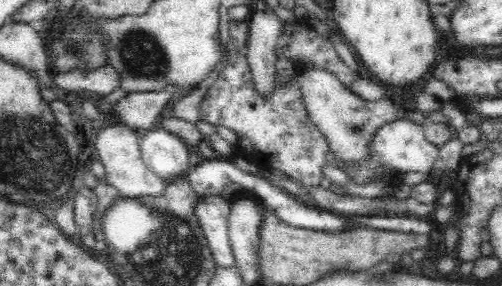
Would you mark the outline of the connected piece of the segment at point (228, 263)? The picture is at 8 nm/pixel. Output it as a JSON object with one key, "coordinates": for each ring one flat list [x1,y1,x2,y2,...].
{"coordinates":[[219,194,204,195,194,208,194,213,200,219,200,227,204,229,212,256,217,266,222,268,234,266,234,253,228,240,229,203]]}

